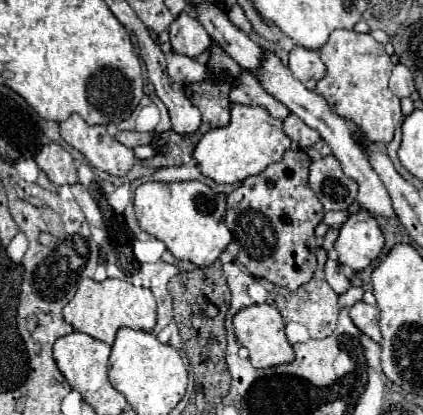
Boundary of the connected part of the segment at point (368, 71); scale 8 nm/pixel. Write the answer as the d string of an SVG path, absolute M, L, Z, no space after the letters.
M335 30L327 44L319 48L319 58L323 60L327 74L317 82L315 92L329 102L335 114L359 126L369 142L389 144L395 128L403 122L403 114L399 98L387 86L393 64L383 44L379 44L371 34Z

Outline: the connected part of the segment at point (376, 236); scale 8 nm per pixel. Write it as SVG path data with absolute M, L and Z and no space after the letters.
M363 208L349 216L349 220L341 226L339 238L335 242L335 250L339 254L339 262L353 272L369 266L385 246L385 238L377 220L365 212Z

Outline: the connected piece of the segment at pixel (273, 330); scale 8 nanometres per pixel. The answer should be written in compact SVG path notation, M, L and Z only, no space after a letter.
M253 304L253 306L239 310L233 316L233 330L235 330L237 342L249 350L249 360L255 368L271 368L279 364L289 364L295 358L293 348L287 342L283 328L285 328L283 318L279 310L271 304Z

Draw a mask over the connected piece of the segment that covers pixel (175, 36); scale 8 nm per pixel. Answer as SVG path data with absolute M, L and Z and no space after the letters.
M181 12L173 20L173 24L169 26L169 36L171 36L173 52L185 54L191 58L197 58L211 44L207 30L199 24L197 18L193 18L187 12Z

